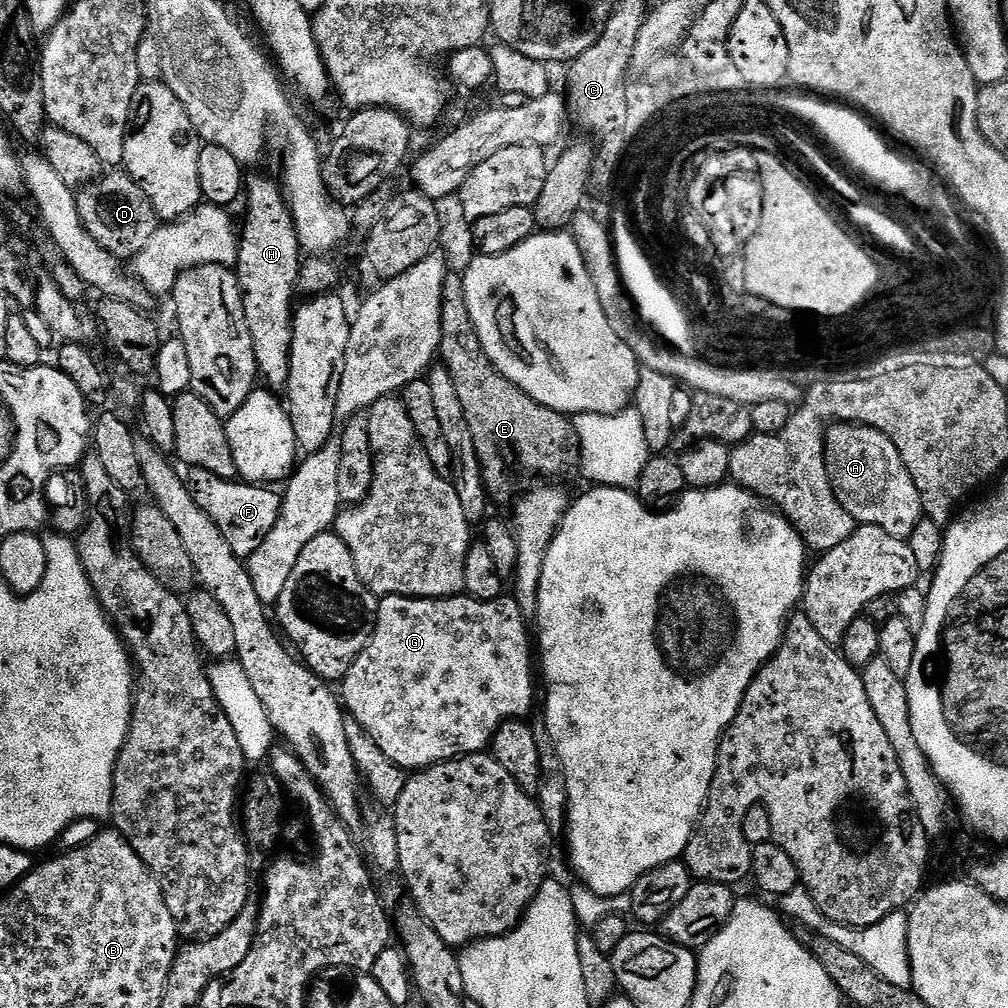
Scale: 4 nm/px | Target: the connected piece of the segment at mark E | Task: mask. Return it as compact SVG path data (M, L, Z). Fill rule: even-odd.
M449 274L442 286L442 335L438 356L450 378L454 378L454 387L458 390L462 410L466 410L466 422L470 422L470 434L474 434L474 450L478 450L480 467L484 470L484 484L488 487L489 497L493 501L511 501L521 491L519 478L508 469L511 464L521 464L532 476L564 476L571 468L575 469L579 465L580 439L571 419L563 412L555 412L534 402L534 398L514 386L514 382L505 378L490 362L466 306L463 279L456 274Z

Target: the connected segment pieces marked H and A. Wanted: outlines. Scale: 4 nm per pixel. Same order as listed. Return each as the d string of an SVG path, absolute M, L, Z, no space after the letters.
M260 176L257 180L247 181L246 200L247 196L248 221L244 228L242 224L238 236L240 253L234 271L242 290L242 306L246 310L246 326L250 326L250 338L254 342L259 375L269 389L284 390L288 387L290 374L292 299L298 296L302 253L283 187L268 176Z
M837 422L824 434L824 461L838 502L842 502L844 509L856 519L857 525L878 526L886 530L886 534L894 534L894 538L899 540L907 540L910 534L914 534L914 526L918 526L924 516L924 503L918 486L914 486L910 470L906 470L902 462L898 446L894 446L894 442L890 442L886 434L865 424Z

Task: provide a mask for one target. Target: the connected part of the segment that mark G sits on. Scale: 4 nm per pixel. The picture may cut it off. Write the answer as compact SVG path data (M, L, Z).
M461 594L458 596L450 596L442 600L432 600L428 596L386 596L379 601L376 610L376 625L372 631L372 637L368 640L367 646L362 650L362 654L358 654L358 658L354 662L354 666L350 666L348 673L344 675L342 687L344 687L344 696L342 692L342 704L346 709L347 715L351 719L357 720L362 726L362 730L366 730L366 734L370 734L370 738L374 738L374 742L378 742L378 750L382 750L382 754L386 754L386 758L390 758L390 762L394 762L400 768L405 770L423 770L431 766L431 764L440 764L443 760L455 760L457 756L474 756L483 753L489 747L494 738L494 734L499 730L502 725L508 720L519 720L527 717L528 711L532 708L532 703L537 703L538 692L536 696L536 684L532 681L532 664L534 668L534 648L528 645L528 628L530 632L530 624L526 621L526 613L520 608L520 604L512 594L502 594L496 600L475 600L473 596Z

